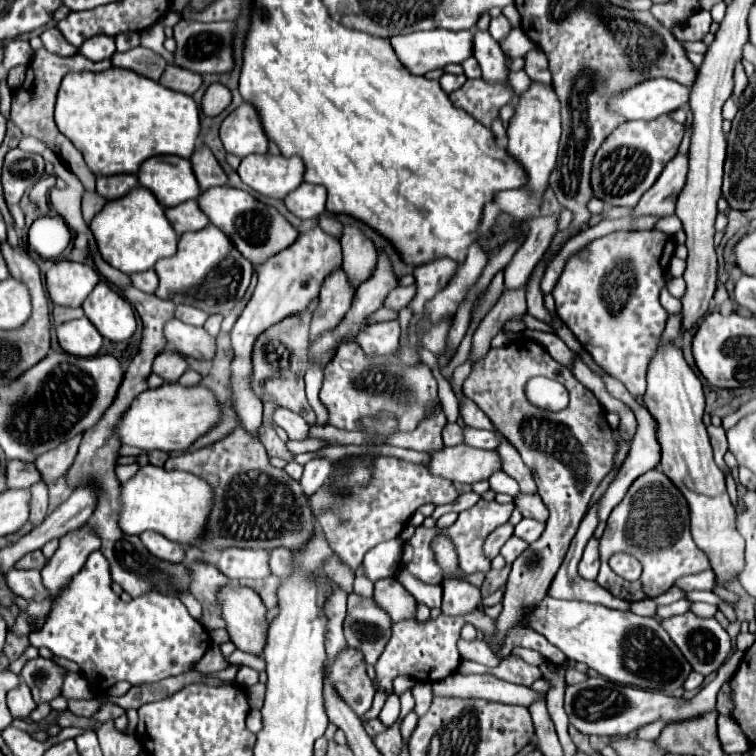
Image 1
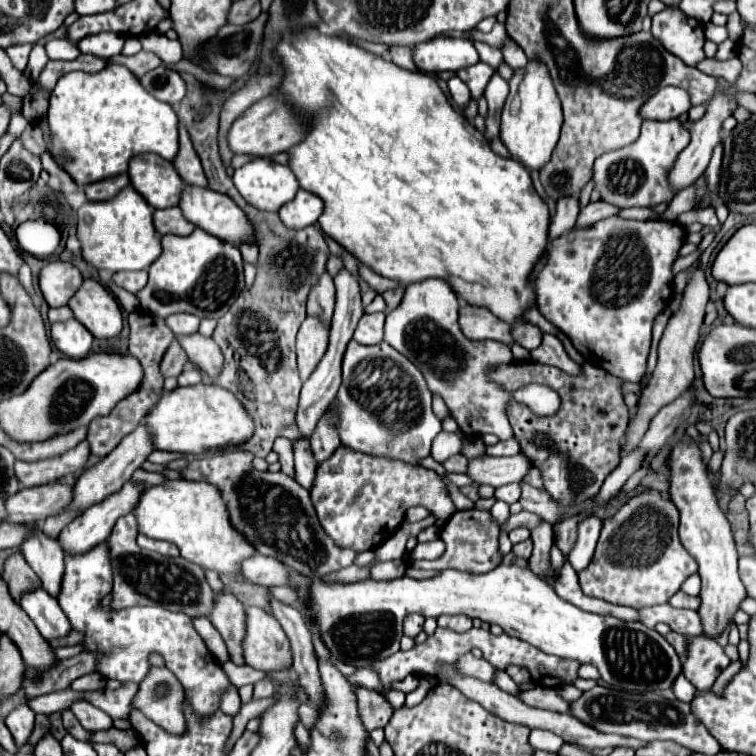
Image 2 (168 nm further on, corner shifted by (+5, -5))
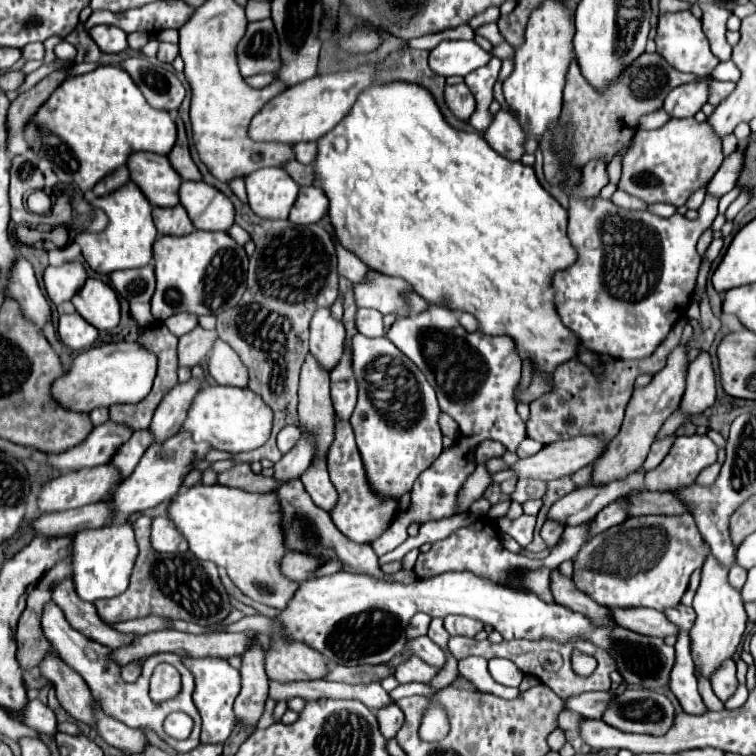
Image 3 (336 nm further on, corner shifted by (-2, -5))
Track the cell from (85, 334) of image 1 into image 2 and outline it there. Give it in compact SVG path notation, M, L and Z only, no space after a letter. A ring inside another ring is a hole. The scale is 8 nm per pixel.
M76 319L54 323L50 329L50 337L52 337L52 343L58 347L58 351L62 351L66 357L72 357L72 359L86 357L94 341L92 333Z

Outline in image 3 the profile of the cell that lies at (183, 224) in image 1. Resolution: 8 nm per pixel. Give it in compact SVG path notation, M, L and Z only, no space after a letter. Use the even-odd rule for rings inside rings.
M183 205L171 209L153 207L153 221L161 235L189 235L195 231Z

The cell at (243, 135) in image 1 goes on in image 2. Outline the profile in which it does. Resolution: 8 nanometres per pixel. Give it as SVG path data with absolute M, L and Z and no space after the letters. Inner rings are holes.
M268 95L248 107L248 111L244 111L242 117L234 121L228 133L228 145L234 153L248 153L256 157L270 157L288 151L296 143L300 143L300 139L304 139L304 123L300 123L300 119L292 115L288 103L284 103L280 95Z

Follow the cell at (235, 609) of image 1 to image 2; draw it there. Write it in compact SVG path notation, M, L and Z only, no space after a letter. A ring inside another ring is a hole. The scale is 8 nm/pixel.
M248 607L244 659L260 671L284 671L292 665L292 649L280 623L258 607Z

